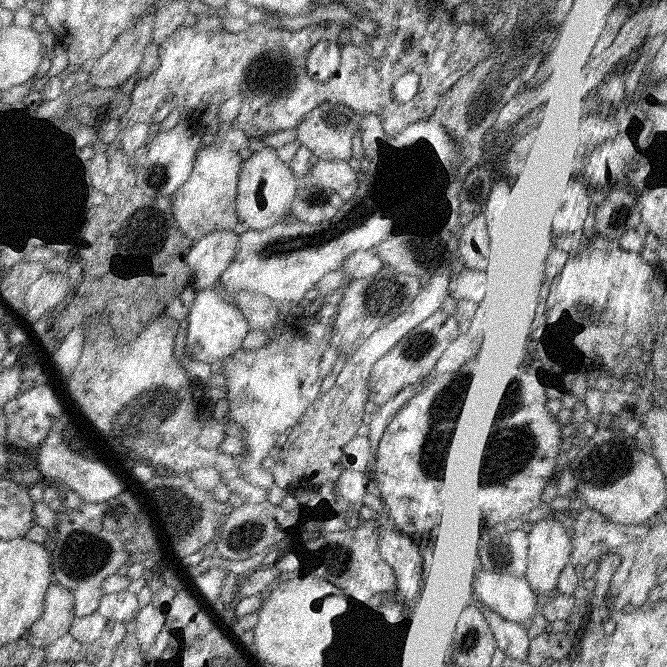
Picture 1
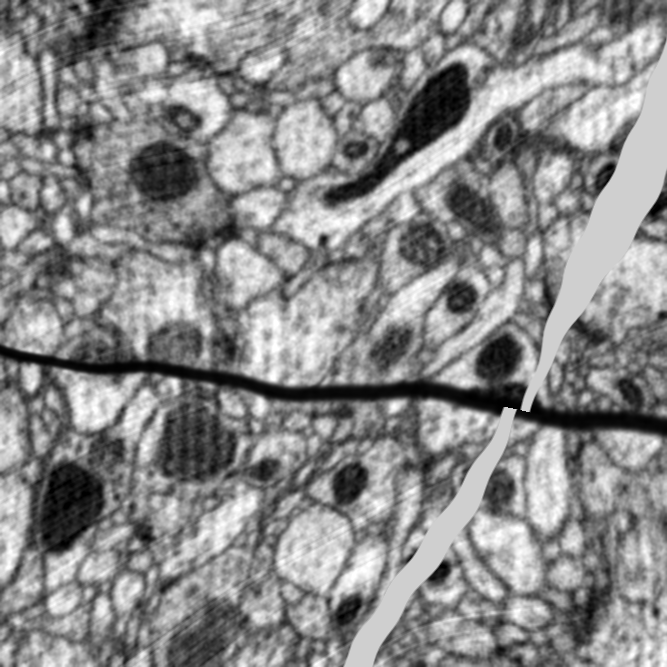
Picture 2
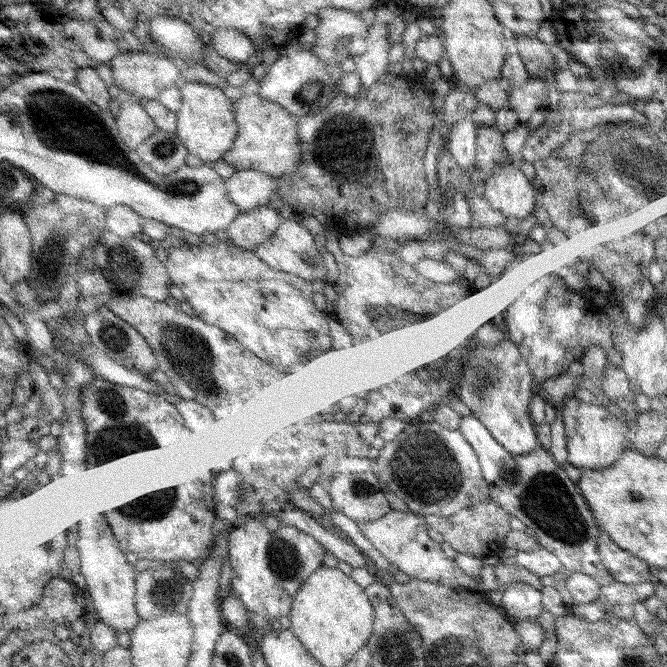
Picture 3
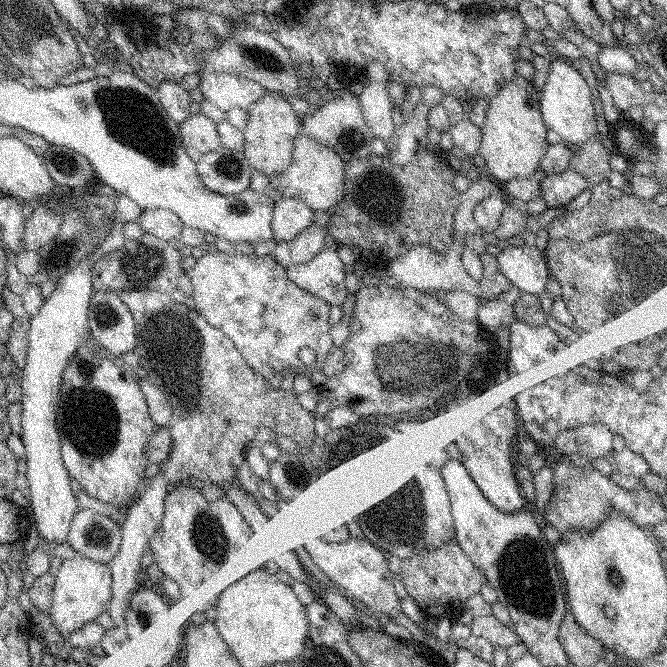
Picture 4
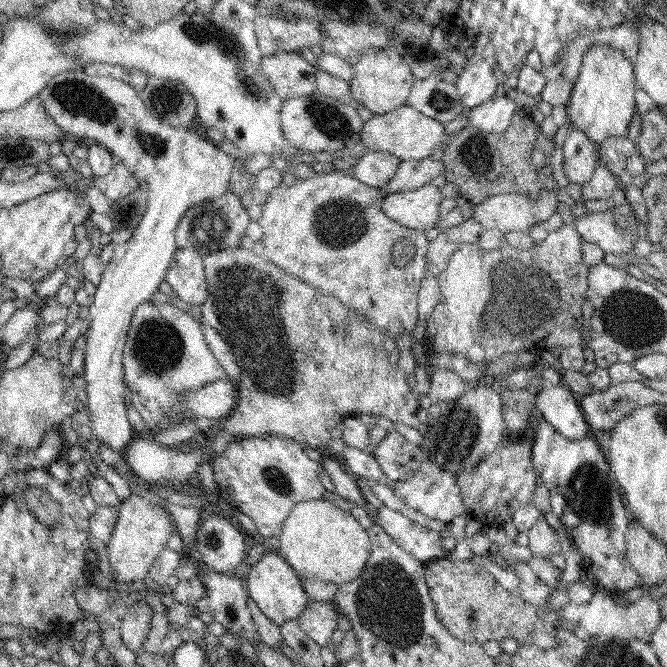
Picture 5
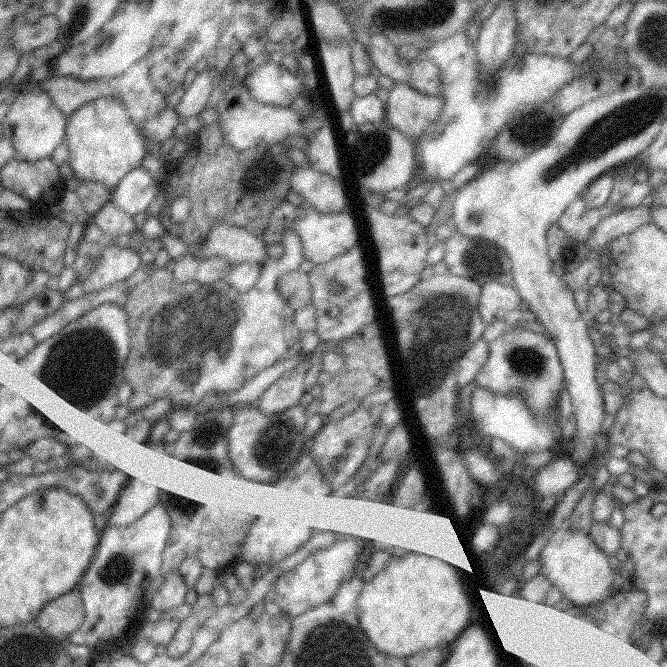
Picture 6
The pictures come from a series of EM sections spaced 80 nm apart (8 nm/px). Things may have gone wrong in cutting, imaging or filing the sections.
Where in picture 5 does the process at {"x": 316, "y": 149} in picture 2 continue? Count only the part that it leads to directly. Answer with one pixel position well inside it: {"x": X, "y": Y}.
{"x": 384, "y": 80}

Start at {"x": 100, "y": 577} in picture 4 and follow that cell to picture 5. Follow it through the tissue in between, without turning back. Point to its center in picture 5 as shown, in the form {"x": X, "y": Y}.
{"x": 143, "y": 537}

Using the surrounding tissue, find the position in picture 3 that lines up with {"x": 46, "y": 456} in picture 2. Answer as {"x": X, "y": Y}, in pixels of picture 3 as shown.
{"x": 563, "y": 464}

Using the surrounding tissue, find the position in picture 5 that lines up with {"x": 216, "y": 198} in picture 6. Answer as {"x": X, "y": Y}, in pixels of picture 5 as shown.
{"x": 507, "y": 174}

